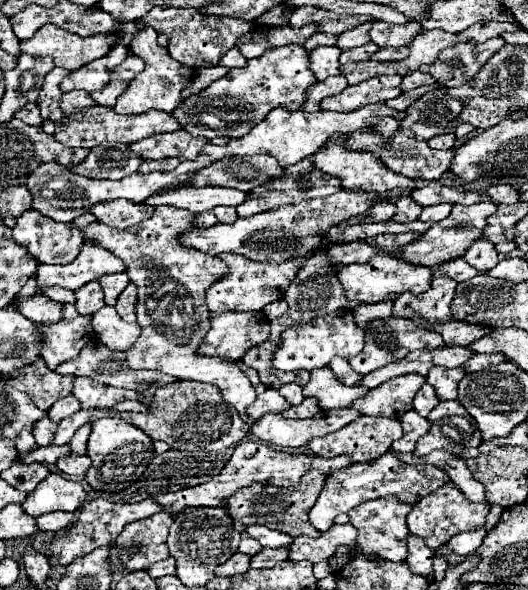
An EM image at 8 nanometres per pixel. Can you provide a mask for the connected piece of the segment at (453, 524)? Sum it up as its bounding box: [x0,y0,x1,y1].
[408,481,490,551]

